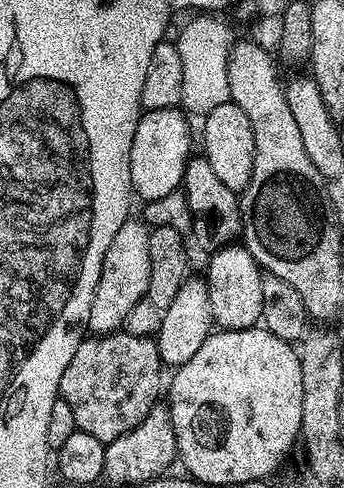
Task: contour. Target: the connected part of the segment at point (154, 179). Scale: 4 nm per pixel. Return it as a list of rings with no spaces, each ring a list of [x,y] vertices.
[[[178,107],[143,110],[139,115],[130,150],[130,186],[139,200],[164,197],[182,187],[186,161],[192,155],[189,121],[187,112]]]

